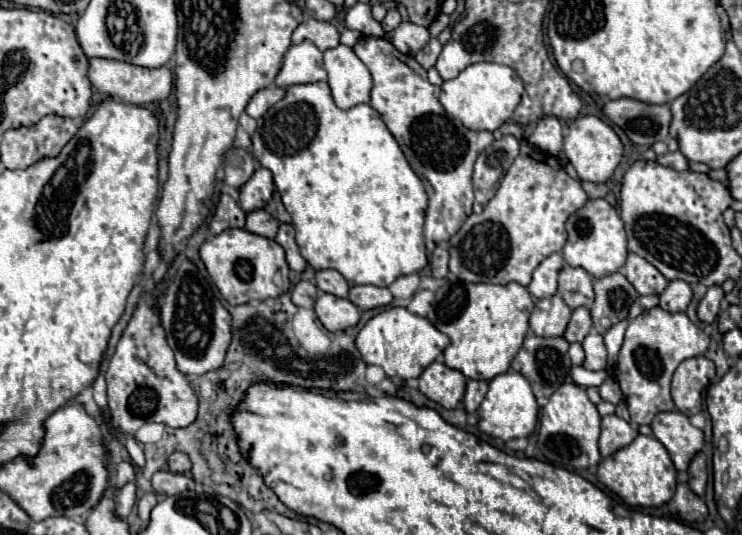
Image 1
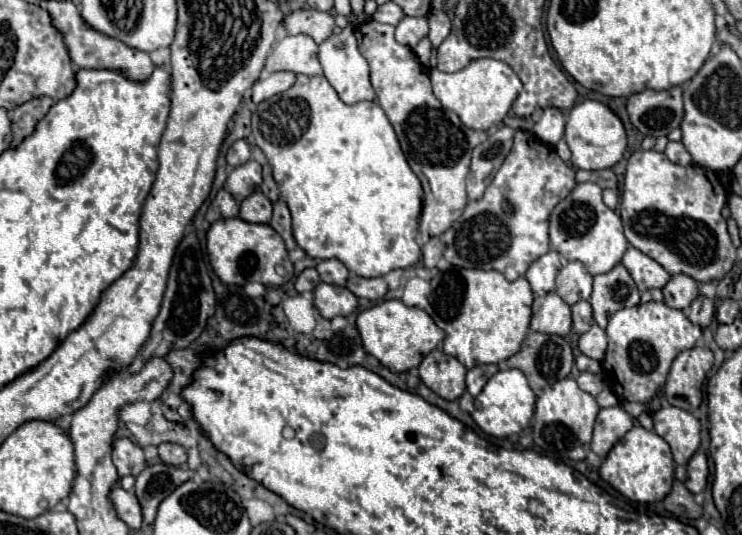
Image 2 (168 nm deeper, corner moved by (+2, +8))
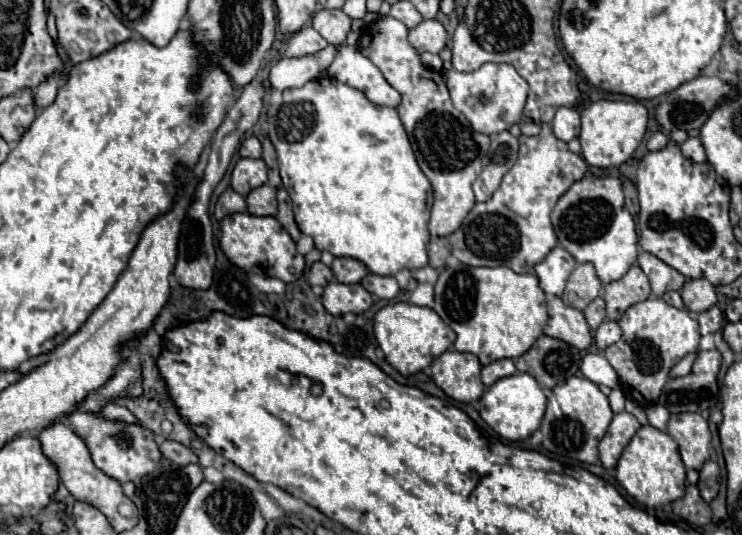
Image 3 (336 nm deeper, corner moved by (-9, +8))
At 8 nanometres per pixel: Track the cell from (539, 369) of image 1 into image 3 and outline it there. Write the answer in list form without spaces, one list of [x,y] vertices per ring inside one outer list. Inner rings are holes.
[[[541,335],[527,353],[515,357],[513,361],[517,371],[529,373],[539,385],[553,389],[565,379],[577,375],[581,367],[581,353],[559,339]]]

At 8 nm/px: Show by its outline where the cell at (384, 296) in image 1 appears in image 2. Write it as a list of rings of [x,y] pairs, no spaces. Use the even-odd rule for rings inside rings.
[[[352,275],[348,281],[346,281],[346,287],[356,295],[356,297],[364,297],[364,299],[382,299],[388,291],[388,283],[382,279],[382,277],[376,277],[376,279],[366,279],[366,277],[358,277],[358,275]]]

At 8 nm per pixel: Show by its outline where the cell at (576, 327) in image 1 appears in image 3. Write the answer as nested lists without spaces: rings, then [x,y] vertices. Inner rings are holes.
[[[601,297],[593,299],[585,309],[583,309],[583,315],[589,323],[589,327],[595,331],[603,321],[605,321],[605,301]]]

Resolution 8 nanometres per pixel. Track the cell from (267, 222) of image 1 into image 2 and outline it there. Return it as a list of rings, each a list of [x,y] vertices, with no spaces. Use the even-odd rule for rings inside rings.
[[[254,191],[240,205],[240,219],[248,223],[270,223],[272,217],[272,201],[264,197],[260,191]]]

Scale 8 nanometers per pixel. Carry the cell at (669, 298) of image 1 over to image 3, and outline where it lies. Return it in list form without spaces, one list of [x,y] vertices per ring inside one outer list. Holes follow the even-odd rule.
[[[687,279],[681,289],[681,297],[693,315],[703,313],[717,303],[715,287],[707,279]]]

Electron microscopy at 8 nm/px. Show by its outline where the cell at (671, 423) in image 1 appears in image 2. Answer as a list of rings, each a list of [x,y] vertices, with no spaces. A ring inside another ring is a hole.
[[[662,407],[652,413],[654,431],[670,445],[674,461],[686,465],[694,451],[700,447],[700,421],[684,409]]]

